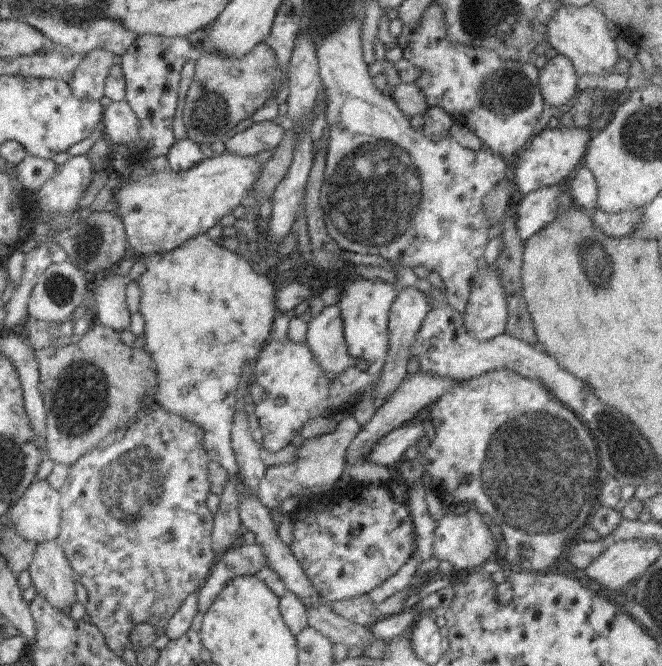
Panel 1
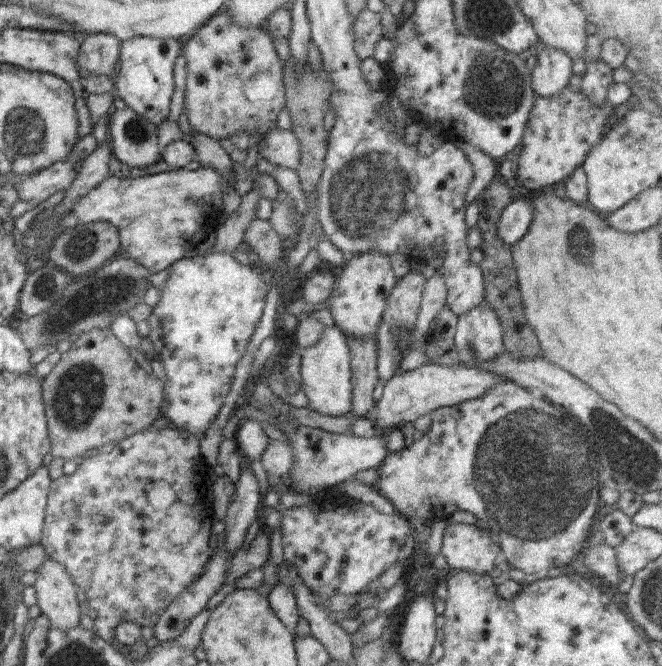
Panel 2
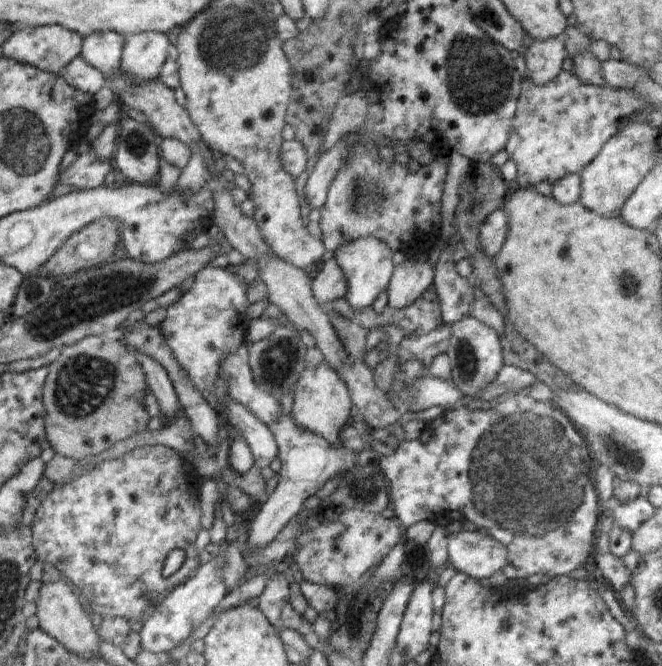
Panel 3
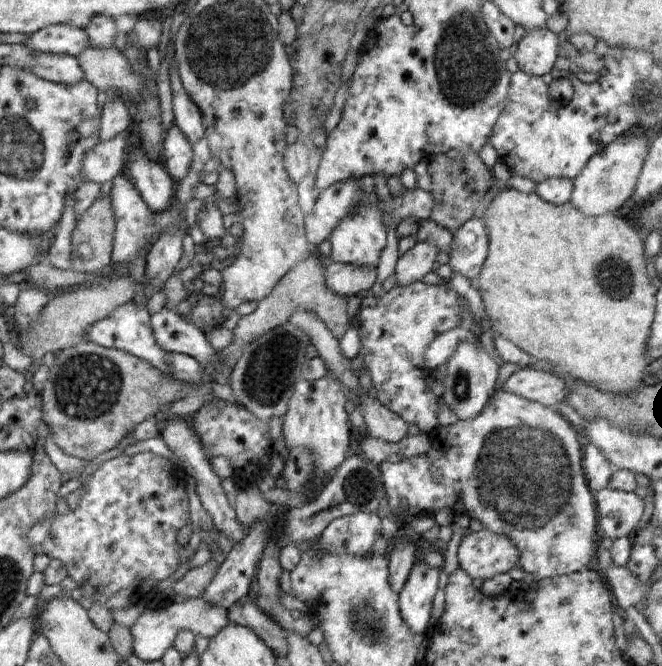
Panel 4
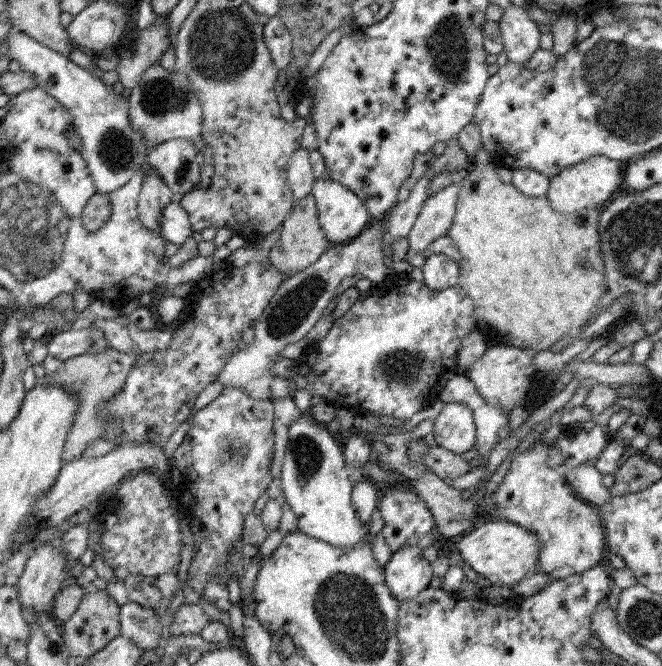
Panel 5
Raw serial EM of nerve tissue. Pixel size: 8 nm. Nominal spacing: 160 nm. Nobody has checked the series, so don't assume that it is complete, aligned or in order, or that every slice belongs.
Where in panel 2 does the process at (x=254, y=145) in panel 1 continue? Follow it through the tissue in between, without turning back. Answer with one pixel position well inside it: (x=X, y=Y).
(x=282, y=149)

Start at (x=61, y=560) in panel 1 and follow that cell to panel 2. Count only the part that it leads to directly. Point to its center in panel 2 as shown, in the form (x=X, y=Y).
(x=55, y=591)

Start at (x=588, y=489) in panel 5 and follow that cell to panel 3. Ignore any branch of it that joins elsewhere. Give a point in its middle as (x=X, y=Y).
(x=629, y=516)

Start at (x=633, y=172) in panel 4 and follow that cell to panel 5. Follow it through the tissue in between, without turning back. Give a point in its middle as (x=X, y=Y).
(x=596, y=181)

